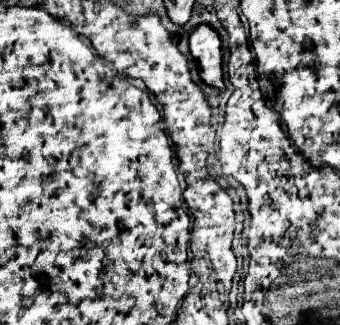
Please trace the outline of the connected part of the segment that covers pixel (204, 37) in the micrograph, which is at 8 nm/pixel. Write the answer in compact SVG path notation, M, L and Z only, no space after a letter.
M207 24L197 26L189 36L189 50L199 66L199 78L209 86L225 88L223 72L221 72L223 54L221 54L219 34Z

